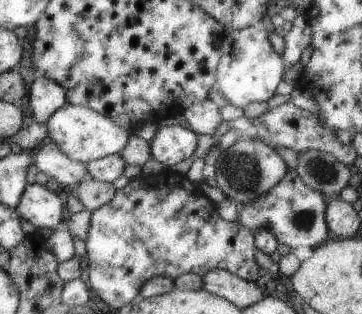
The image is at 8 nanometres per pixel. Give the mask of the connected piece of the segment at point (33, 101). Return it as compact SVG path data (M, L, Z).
M35 77L28 88L28 111L35 123L44 123L45 120L57 109L66 103L63 88L53 80L46 77Z

